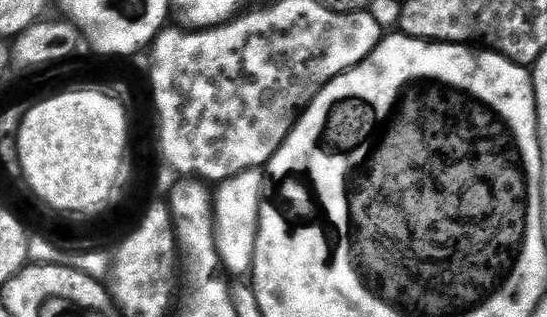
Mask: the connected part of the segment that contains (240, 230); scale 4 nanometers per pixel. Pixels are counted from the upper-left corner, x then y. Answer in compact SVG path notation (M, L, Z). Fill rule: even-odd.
M262 170L243 171L240 175L234 175L232 179L218 184L213 191L215 250L219 253L222 266L228 267L235 277L246 276L255 261L259 210L265 202L263 179L265 183Z

